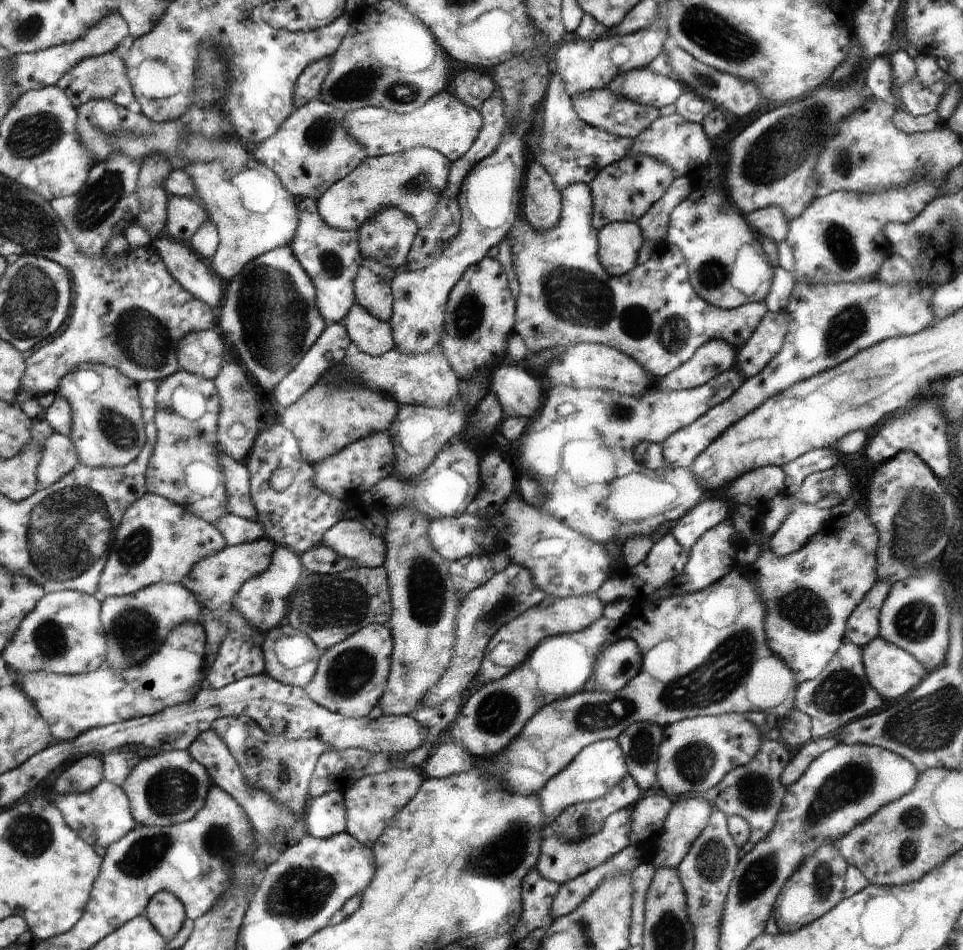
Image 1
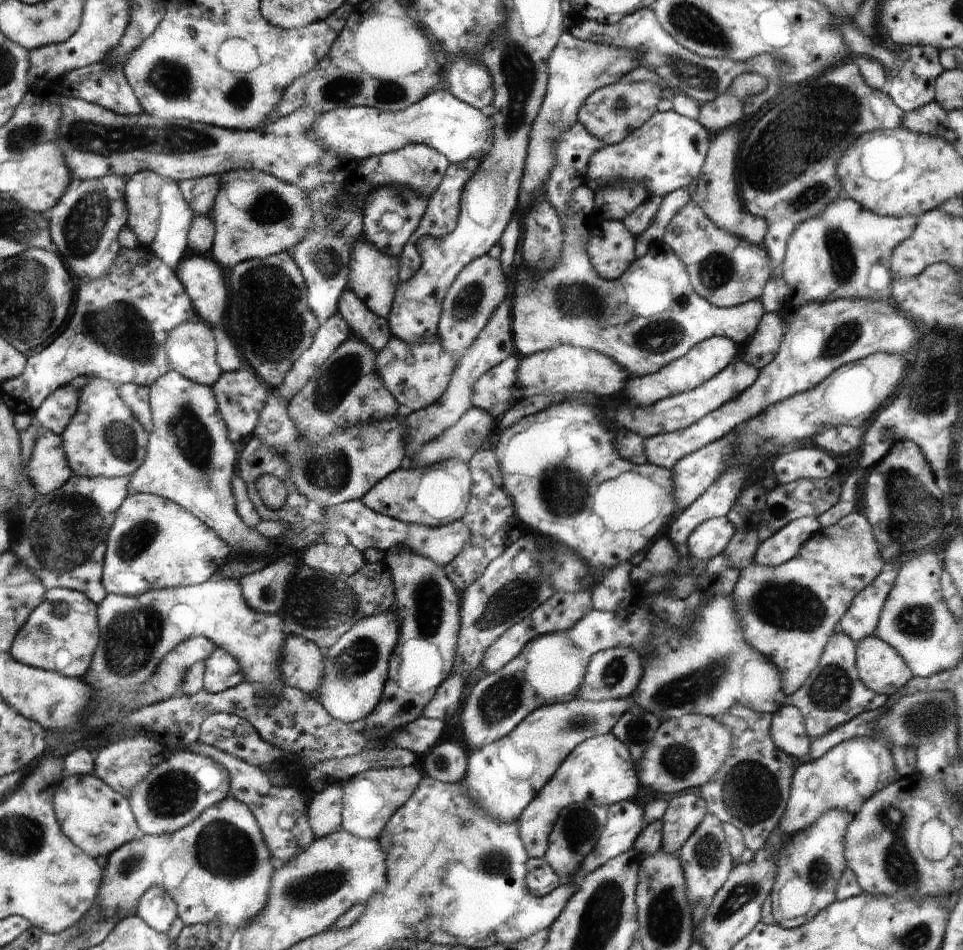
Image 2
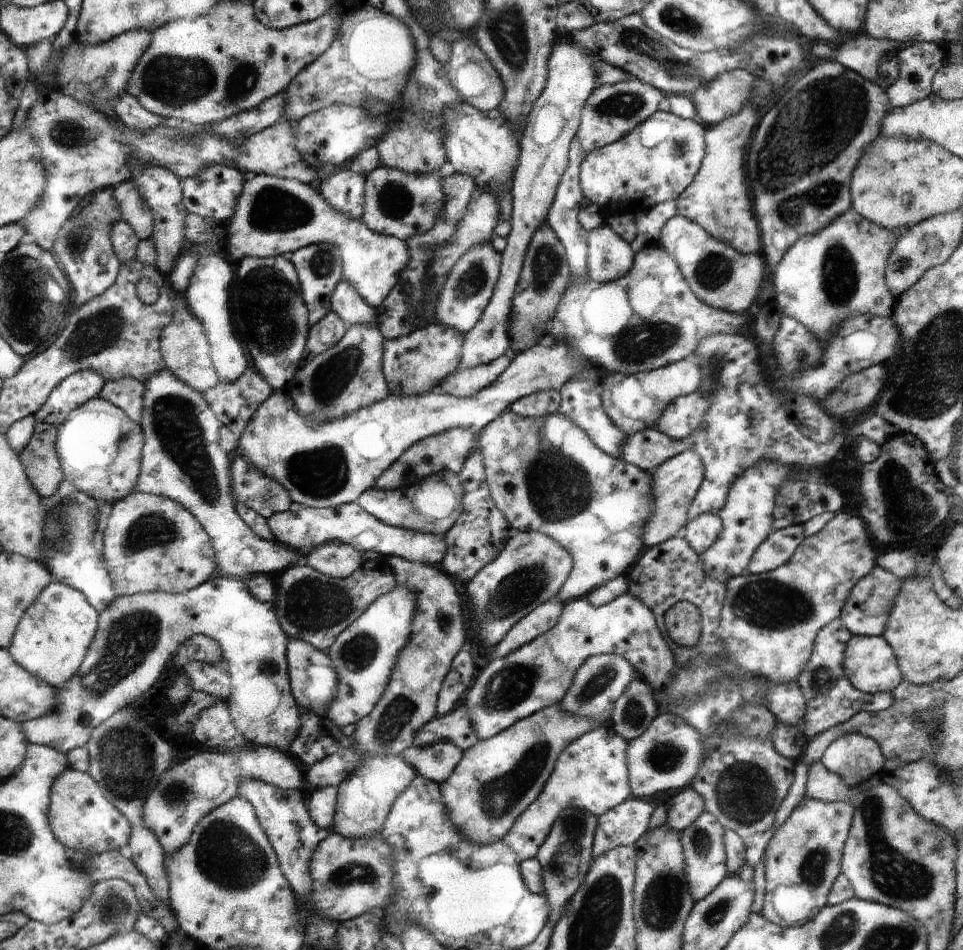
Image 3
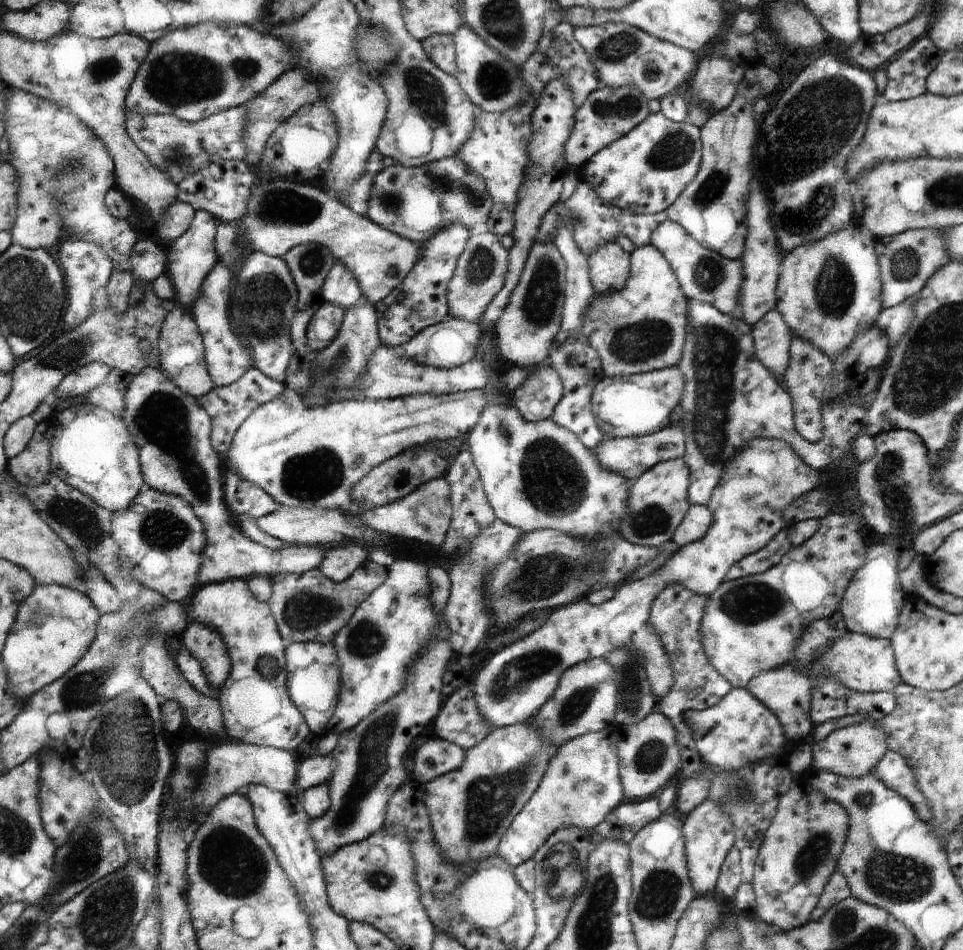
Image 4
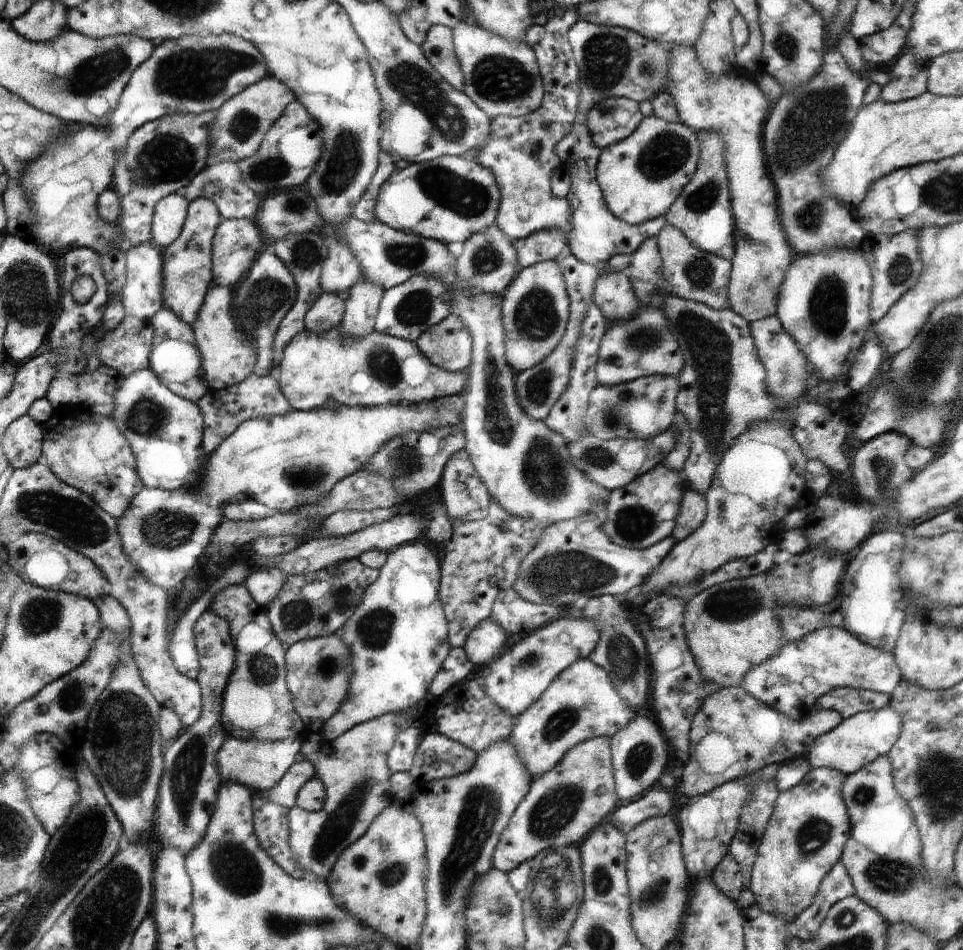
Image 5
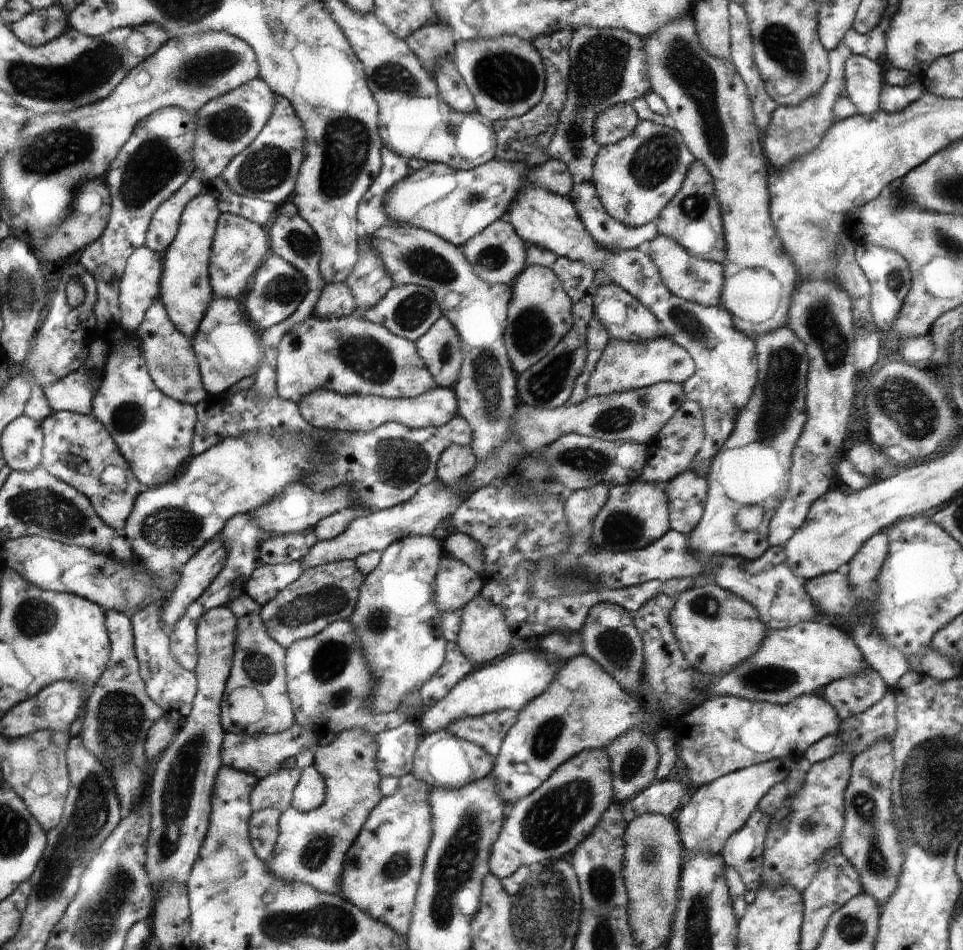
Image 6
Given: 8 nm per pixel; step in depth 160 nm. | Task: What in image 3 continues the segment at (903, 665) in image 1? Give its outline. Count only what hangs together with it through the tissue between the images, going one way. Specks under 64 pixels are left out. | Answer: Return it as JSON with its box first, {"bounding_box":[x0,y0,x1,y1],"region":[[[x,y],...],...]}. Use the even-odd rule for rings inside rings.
{"bounding_box":[843,635,903,693],"region":[[[852,635],[848,642],[846,661],[843,663],[847,678],[863,693],[892,693],[903,683],[903,674],[899,668],[898,656],[882,635]]]}

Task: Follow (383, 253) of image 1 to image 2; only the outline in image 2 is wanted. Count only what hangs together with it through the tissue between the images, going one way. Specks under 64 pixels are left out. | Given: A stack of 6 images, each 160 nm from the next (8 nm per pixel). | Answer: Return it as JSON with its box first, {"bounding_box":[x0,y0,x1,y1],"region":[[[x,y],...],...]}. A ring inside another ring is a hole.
{"bounding_box":[363,185,429,257],"region":[[[390,185],[379,188],[368,199],[363,208],[363,236],[368,238],[378,250],[399,257],[404,244],[410,240],[412,233],[422,224],[429,206],[428,196],[424,197],[409,186]]]}

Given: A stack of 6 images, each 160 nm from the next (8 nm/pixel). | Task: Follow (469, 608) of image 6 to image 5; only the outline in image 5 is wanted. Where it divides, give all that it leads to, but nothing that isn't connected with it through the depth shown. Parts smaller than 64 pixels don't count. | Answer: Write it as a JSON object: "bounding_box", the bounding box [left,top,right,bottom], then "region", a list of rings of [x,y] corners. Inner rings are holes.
{"bounding_box":[463,617,506,666],"region":[[[489,617],[472,630],[463,648],[466,657],[473,665],[482,666],[498,658],[505,641],[506,634],[502,626]]]}

